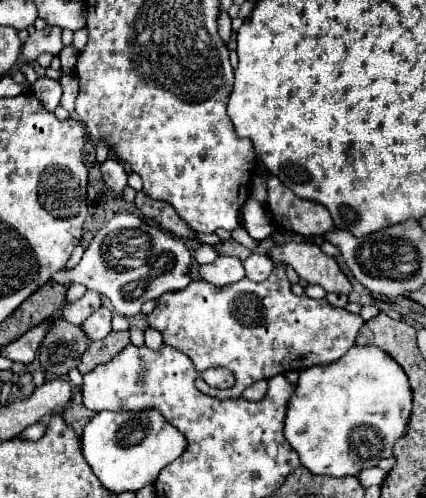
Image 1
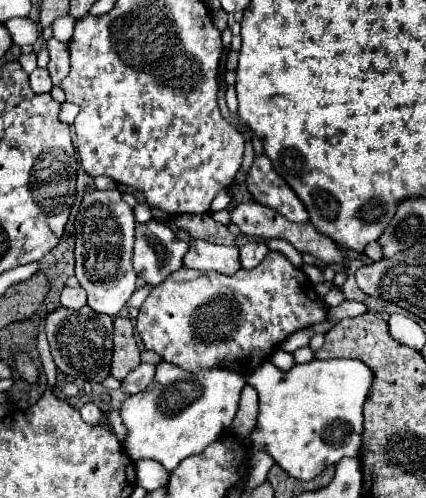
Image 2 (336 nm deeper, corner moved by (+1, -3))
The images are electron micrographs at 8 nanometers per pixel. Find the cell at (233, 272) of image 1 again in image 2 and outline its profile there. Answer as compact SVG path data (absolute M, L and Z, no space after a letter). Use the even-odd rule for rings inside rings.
M191 240L189 250L183 256L183 266L195 268L201 272L221 272L221 274L235 274L239 264L239 248L237 246L219 246L205 240Z

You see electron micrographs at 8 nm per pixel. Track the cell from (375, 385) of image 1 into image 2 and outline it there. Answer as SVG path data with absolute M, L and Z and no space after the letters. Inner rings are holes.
M311 360L281 372L271 362L245 376L259 394L257 424L249 436L251 450L267 452L289 476L311 480L343 456L357 456L363 430L363 402L371 372L357 360Z

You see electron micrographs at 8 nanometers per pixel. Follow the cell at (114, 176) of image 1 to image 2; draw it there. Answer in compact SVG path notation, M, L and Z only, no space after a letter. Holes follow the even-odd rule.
M93 190L83 196L75 218L75 276L87 292L87 304L101 314L117 316L137 290L137 272L133 268L135 216L133 208L115 190Z

